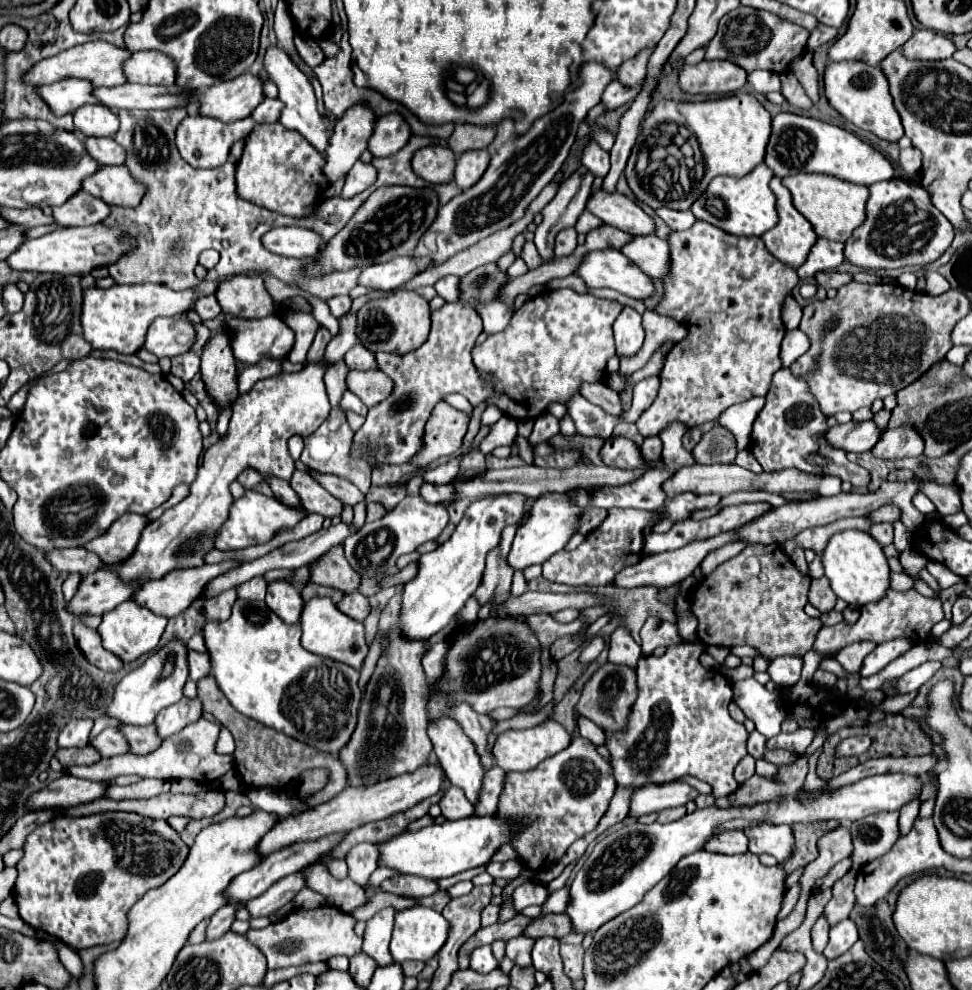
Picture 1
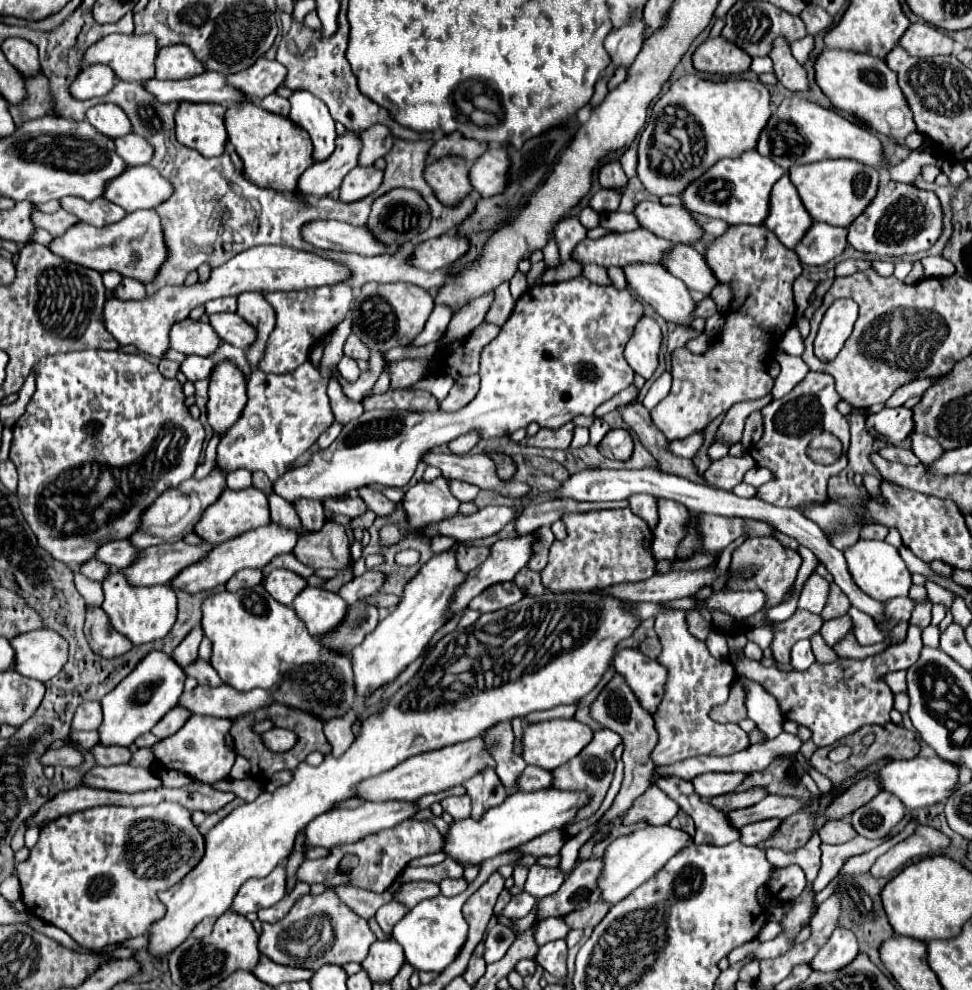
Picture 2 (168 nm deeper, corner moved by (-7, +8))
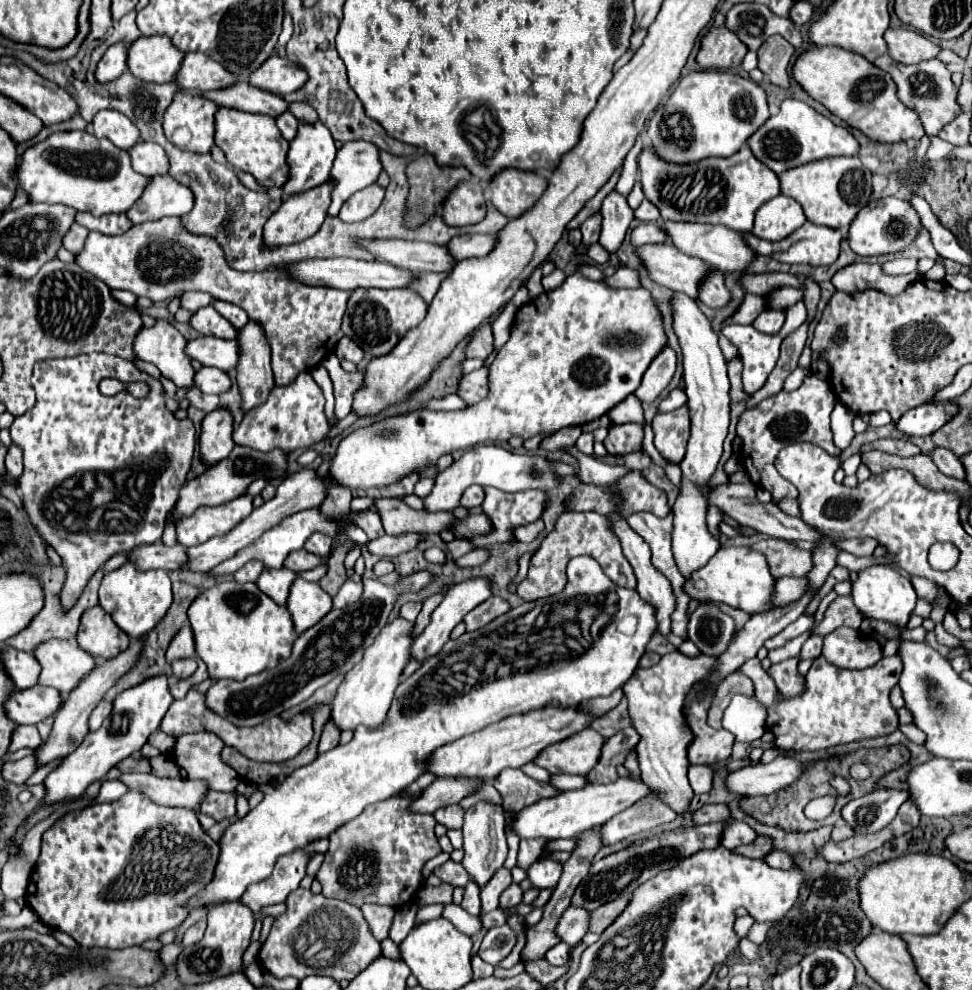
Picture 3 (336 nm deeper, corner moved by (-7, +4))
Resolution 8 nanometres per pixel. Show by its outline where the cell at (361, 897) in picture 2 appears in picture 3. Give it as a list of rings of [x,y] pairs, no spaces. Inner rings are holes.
[[[365,903],[361,907],[361,911],[363,911],[365,921],[369,923],[371,933],[377,937],[377,941],[383,941],[389,933],[389,927],[391,927],[391,921],[393,921],[393,915],[395,915],[395,907]]]

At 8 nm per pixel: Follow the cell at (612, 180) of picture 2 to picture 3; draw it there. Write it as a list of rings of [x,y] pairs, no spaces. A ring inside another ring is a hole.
[[[611,191],[601,205],[601,213],[603,213],[603,229],[601,229],[601,237],[599,243],[609,251],[615,253],[621,245],[621,241],[625,239],[625,233],[629,229],[629,223],[633,219],[633,209],[627,203],[627,197],[621,195],[619,191]]]

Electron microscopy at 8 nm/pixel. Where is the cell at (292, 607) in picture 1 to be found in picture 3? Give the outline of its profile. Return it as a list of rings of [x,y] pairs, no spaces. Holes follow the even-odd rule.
[[[265,569],[257,581],[257,587],[269,595],[277,605],[285,605],[289,597],[289,589],[293,581],[297,579],[297,573],[291,573],[291,569]]]

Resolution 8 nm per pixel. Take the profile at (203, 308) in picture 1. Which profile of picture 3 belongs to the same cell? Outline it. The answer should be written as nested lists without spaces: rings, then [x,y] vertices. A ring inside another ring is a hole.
[[[213,301],[211,303],[225,319],[229,319],[233,325],[235,325],[235,329],[241,329],[247,321],[249,321],[249,317],[247,317],[247,313],[241,309],[241,307],[237,307],[237,305],[233,305],[233,303],[229,303],[229,301]]]

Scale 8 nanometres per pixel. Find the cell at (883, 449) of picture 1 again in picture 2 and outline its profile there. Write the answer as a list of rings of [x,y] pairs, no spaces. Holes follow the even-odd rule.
[[[913,433],[911,439],[913,439],[913,445],[911,445],[913,447],[913,453],[921,459],[921,463],[927,463],[929,465],[929,463],[937,461],[941,457],[941,453],[945,453],[943,447],[939,445],[939,441],[933,441],[927,435]]]

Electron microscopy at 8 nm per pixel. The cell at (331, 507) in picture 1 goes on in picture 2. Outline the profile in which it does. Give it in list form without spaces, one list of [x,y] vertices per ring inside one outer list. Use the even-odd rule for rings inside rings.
[[[349,497],[349,499],[343,499],[343,501],[325,499],[323,505],[331,513],[343,513],[343,515],[349,515],[351,519],[359,517],[359,515],[363,515],[367,511],[367,505],[365,505],[365,501],[361,497]]]

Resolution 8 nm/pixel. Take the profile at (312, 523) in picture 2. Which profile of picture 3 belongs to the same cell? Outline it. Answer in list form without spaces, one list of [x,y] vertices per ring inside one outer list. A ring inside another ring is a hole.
[[[313,533],[307,543],[305,543],[305,549],[309,553],[315,553],[315,555],[327,555],[331,551],[331,537],[323,535],[323,533]]]

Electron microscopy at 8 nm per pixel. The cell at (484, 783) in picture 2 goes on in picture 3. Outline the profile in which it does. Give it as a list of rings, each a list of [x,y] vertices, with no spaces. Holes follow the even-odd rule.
[[[477,801],[465,813],[465,829],[463,829],[465,857],[461,863],[479,887],[483,887],[485,881],[489,881],[493,873],[503,867],[503,861],[507,857],[507,839],[505,839],[505,821],[503,819],[505,819],[503,805],[495,805],[489,801]]]

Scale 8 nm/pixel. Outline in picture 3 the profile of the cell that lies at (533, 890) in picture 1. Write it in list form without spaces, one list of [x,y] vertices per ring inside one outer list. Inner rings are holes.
[[[551,859],[537,861],[527,871],[527,877],[529,877],[533,889],[537,889],[537,891],[555,889],[555,885],[559,883],[559,877],[561,877],[561,863],[551,861]]]

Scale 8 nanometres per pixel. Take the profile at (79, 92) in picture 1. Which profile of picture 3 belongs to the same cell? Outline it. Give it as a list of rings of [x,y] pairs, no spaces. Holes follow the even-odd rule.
[[[123,43],[111,45],[95,69],[95,81],[103,83],[103,85],[109,81],[115,81],[117,77],[121,77],[127,71],[125,61],[127,61],[127,45],[123,45]]]

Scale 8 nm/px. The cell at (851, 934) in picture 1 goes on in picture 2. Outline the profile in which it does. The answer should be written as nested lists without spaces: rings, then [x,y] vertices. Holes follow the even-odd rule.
[[[835,929],[829,941],[811,959],[811,969],[821,973],[839,971],[843,969],[843,965],[849,965],[857,957],[857,953],[859,953],[859,945],[855,935],[847,929]]]

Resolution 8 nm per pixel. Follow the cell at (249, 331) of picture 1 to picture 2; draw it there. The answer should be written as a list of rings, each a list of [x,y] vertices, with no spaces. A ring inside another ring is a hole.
[[[215,313],[209,315],[209,325],[221,335],[225,343],[239,349],[247,349],[255,341],[255,327],[245,323],[237,313]]]

